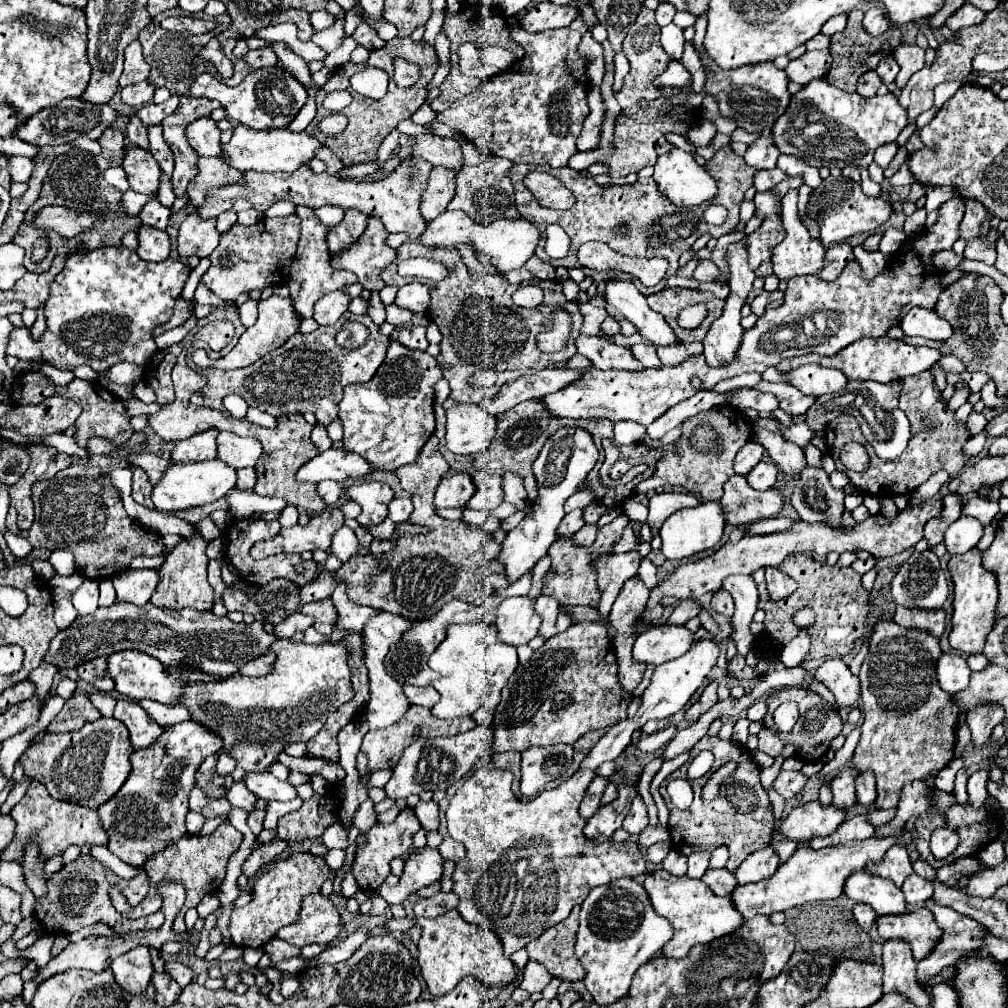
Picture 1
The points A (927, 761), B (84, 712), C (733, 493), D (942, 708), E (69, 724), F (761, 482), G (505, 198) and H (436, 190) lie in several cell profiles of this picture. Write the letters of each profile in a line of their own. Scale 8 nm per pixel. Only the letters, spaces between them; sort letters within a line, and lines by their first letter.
A D
B E
C
F
G
H

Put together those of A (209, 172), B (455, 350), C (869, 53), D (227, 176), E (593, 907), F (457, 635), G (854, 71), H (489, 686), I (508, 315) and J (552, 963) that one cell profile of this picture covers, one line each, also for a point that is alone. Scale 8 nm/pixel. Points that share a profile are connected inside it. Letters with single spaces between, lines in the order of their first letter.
A D
B I
C G
E
F H
J

